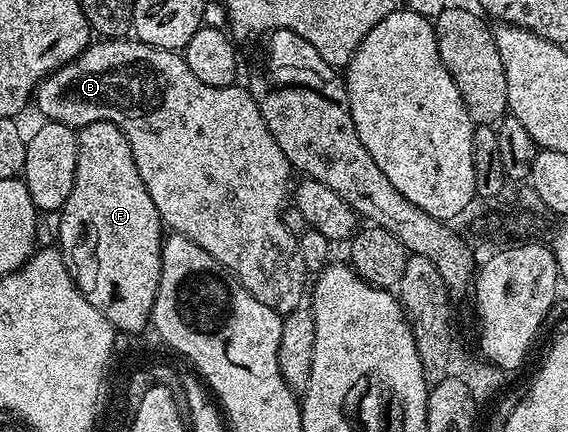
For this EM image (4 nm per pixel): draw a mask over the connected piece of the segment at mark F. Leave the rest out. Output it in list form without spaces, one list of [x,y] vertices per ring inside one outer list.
[[[94,122],[82,127],[77,134],[77,172],[73,180],[73,192],[58,211],[59,242],[57,248],[63,253],[63,263],[69,268],[77,288],[109,320],[116,331],[139,334],[148,329],[151,309],[161,280],[161,256],[165,227],[159,219],[157,204],[137,172],[129,140],[111,122]]]

